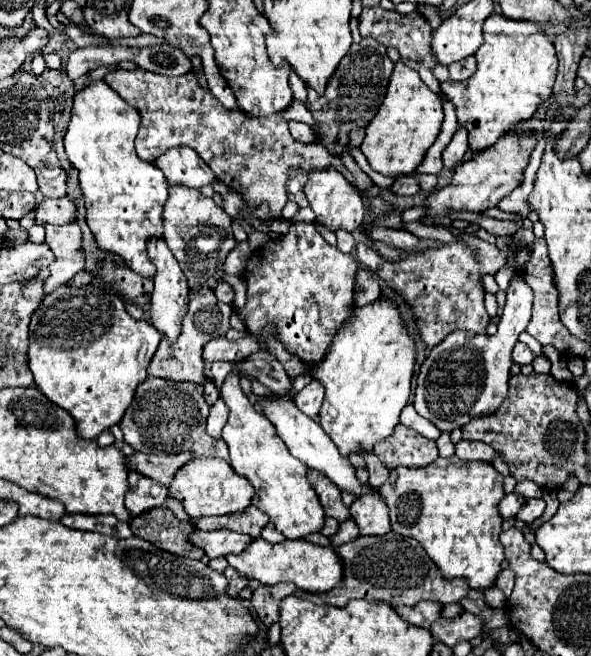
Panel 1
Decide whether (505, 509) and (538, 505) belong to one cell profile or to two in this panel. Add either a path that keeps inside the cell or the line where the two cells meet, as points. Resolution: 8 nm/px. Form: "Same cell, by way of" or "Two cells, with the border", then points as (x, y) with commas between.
Two cells, with the border (515, 519), (516, 515), (518, 514), (518, 511), (520, 510), (520, 507), (522, 507), (525, 500)

